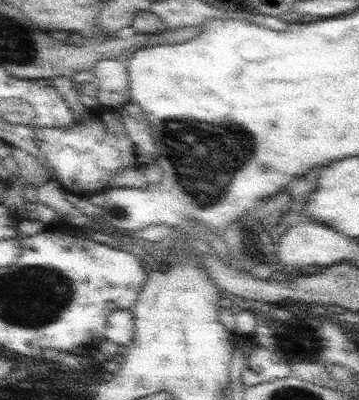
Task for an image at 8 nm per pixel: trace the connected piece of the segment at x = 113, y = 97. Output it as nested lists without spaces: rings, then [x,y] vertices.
[[[103,59],[91,71],[97,85],[97,101],[105,107],[123,107],[131,103],[127,63],[115,59]]]

